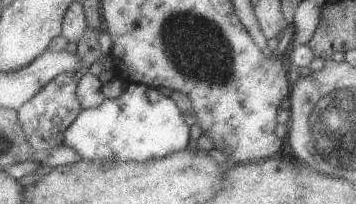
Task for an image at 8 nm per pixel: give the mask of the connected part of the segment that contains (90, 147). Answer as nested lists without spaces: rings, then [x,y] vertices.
[[[133,83],[129,84],[126,93],[119,98],[107,99],[97,108],[83,109],[78,119],[66,130],[64,144],[74,149],[82,159],[90,161],[143,162],[184,150],[186,143],[188,143],[188,125],[184,123],[182,110],[160,90]]]

